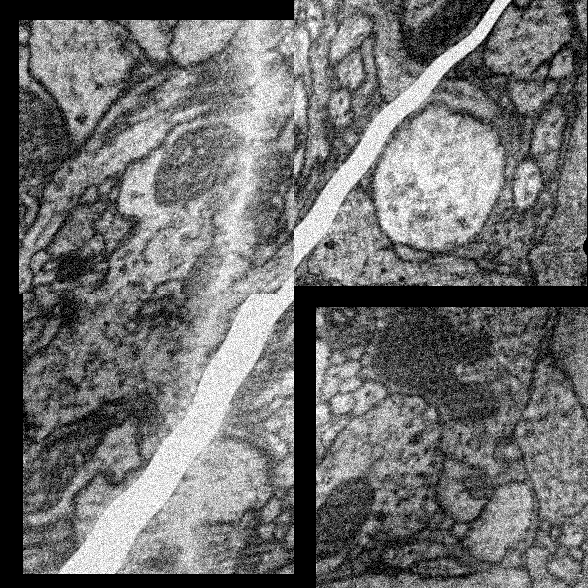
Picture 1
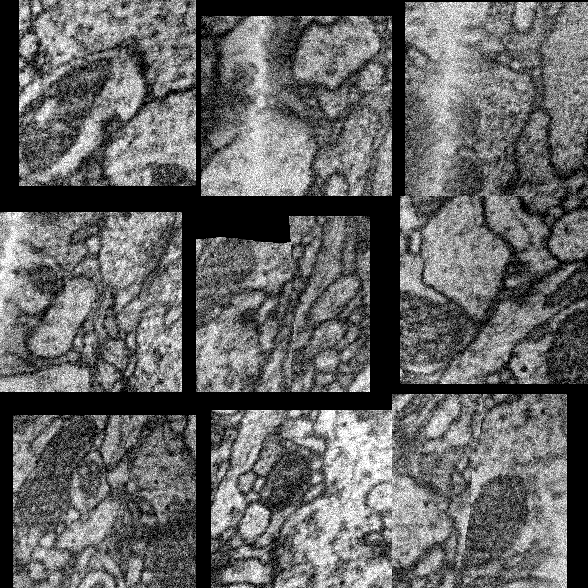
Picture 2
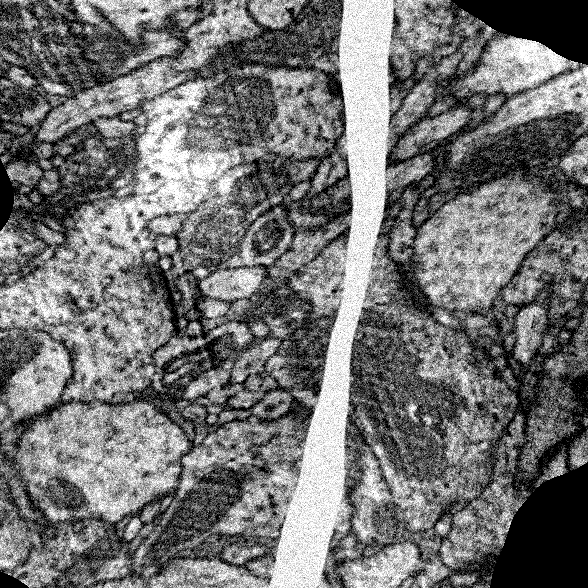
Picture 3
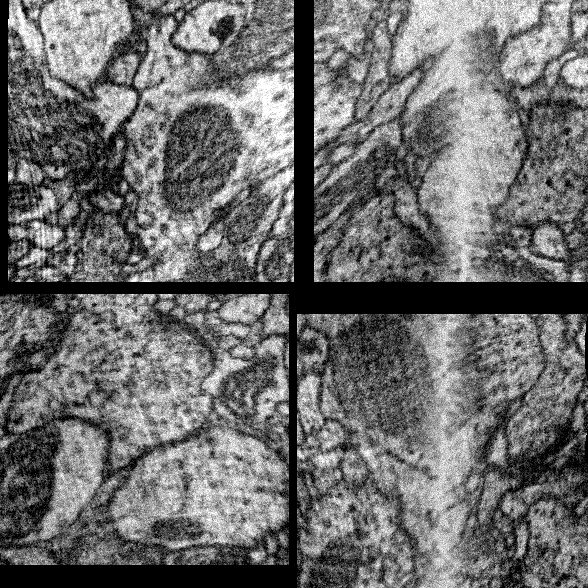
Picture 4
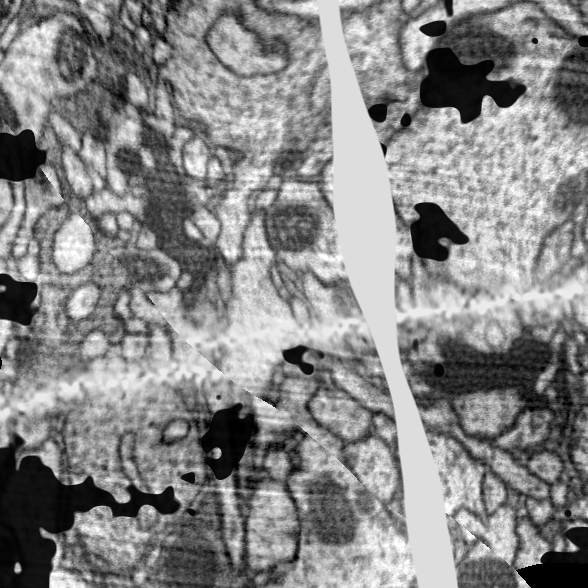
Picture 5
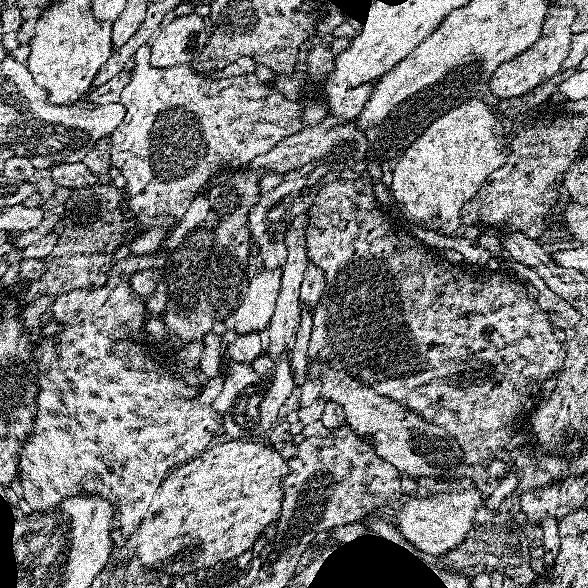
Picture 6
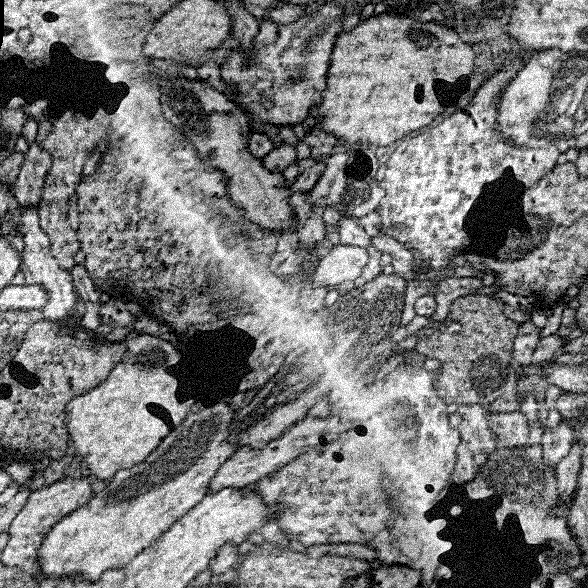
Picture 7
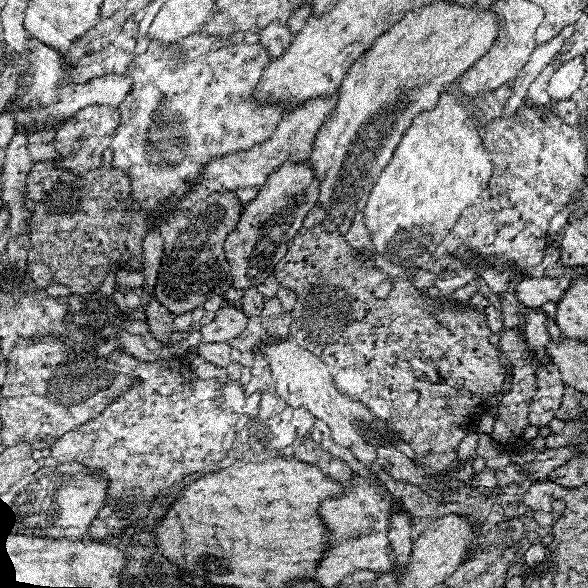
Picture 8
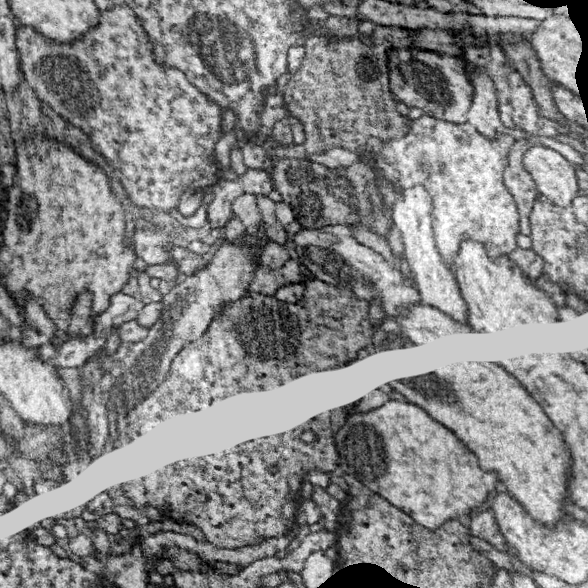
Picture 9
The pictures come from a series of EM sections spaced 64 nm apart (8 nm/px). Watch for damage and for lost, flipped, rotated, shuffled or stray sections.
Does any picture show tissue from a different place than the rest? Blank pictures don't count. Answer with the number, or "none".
5

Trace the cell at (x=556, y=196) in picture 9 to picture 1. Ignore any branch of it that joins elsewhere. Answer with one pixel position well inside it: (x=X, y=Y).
(x=205, y=32)

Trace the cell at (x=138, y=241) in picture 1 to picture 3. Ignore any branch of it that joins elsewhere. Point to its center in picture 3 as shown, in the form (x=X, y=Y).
(x=110, y=308)

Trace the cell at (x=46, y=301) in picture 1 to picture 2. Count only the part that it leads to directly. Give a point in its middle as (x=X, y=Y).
(x=258, y=518)

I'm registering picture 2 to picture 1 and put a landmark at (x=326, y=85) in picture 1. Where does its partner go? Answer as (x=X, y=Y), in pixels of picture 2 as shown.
(x=311, y=333)

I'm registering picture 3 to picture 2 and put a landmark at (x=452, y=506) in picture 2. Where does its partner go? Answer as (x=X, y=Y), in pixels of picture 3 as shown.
(x=188, y=452)

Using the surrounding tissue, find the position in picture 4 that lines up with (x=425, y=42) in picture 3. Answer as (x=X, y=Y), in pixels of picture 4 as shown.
(x=363, y=14)

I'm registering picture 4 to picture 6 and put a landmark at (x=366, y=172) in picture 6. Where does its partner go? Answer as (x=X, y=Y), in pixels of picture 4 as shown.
(x=394, y=183)

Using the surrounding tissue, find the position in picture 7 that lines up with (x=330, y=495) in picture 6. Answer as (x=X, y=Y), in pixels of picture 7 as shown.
(x=286, y=59)

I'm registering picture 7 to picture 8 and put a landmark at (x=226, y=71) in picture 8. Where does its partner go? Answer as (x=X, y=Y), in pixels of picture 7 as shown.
(x=338, y=523)

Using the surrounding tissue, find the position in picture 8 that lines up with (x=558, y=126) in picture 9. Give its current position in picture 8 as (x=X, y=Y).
(x=130, y=17)

